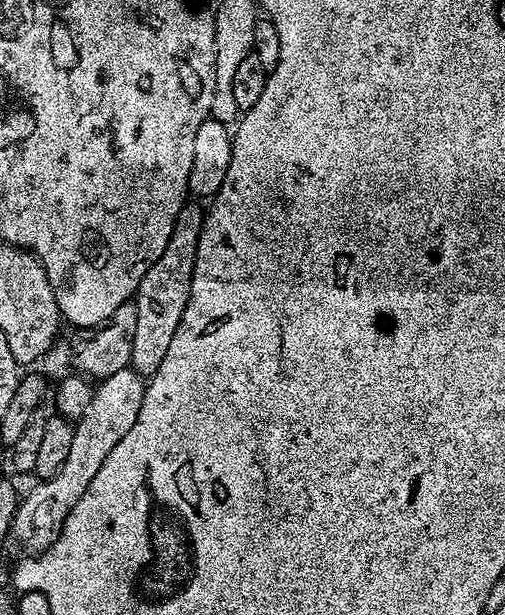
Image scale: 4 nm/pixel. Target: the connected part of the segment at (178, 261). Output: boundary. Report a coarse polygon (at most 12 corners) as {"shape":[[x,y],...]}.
{"shape":[[177,213],[133,296],[130,368],[157,373],[187,311],[205,214]]}

